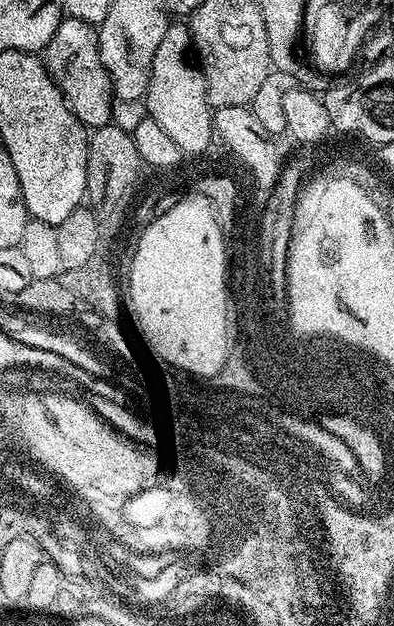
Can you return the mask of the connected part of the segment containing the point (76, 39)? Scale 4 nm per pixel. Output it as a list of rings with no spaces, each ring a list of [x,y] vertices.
[[[64,17],[53,40],[41,52],[43,65],[55,81],[55,87],[63,93],[67,106],[77,116],[77,120],[87,128],[108,125],[113,118],[113,91],[109,72],[101,62],[99,51],[99,31],[94,25],[80,18]]]

